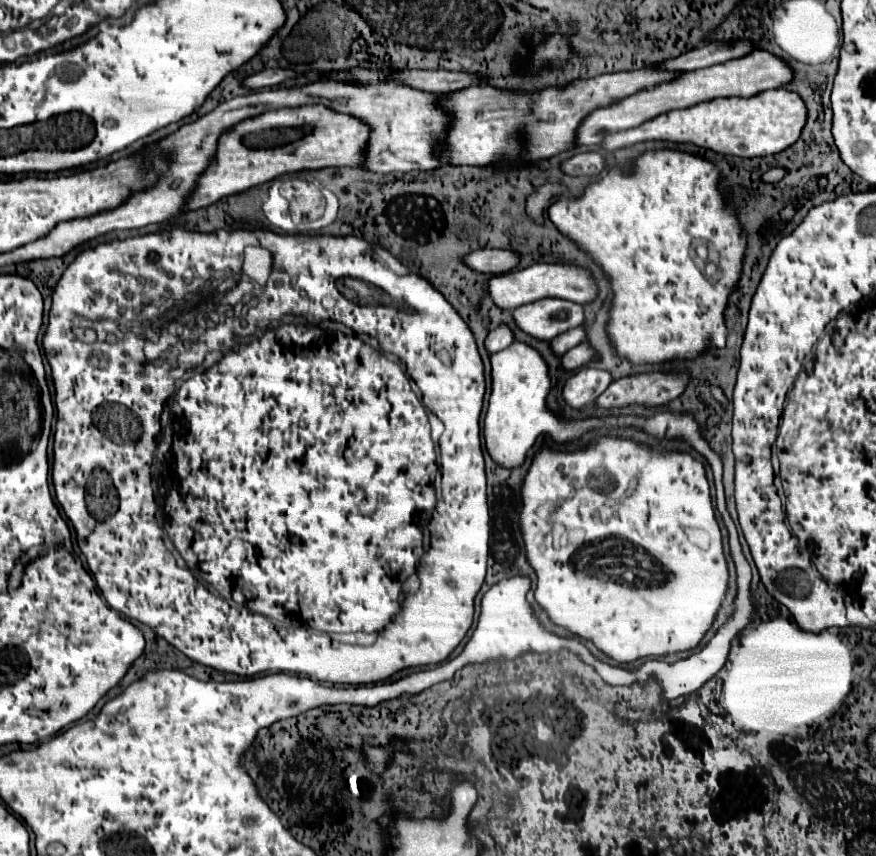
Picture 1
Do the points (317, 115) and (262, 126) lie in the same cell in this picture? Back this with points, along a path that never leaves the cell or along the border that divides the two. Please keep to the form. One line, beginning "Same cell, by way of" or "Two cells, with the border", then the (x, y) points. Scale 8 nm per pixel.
Same cell, by way of (301, 114), (297, 122), (263, 125)

